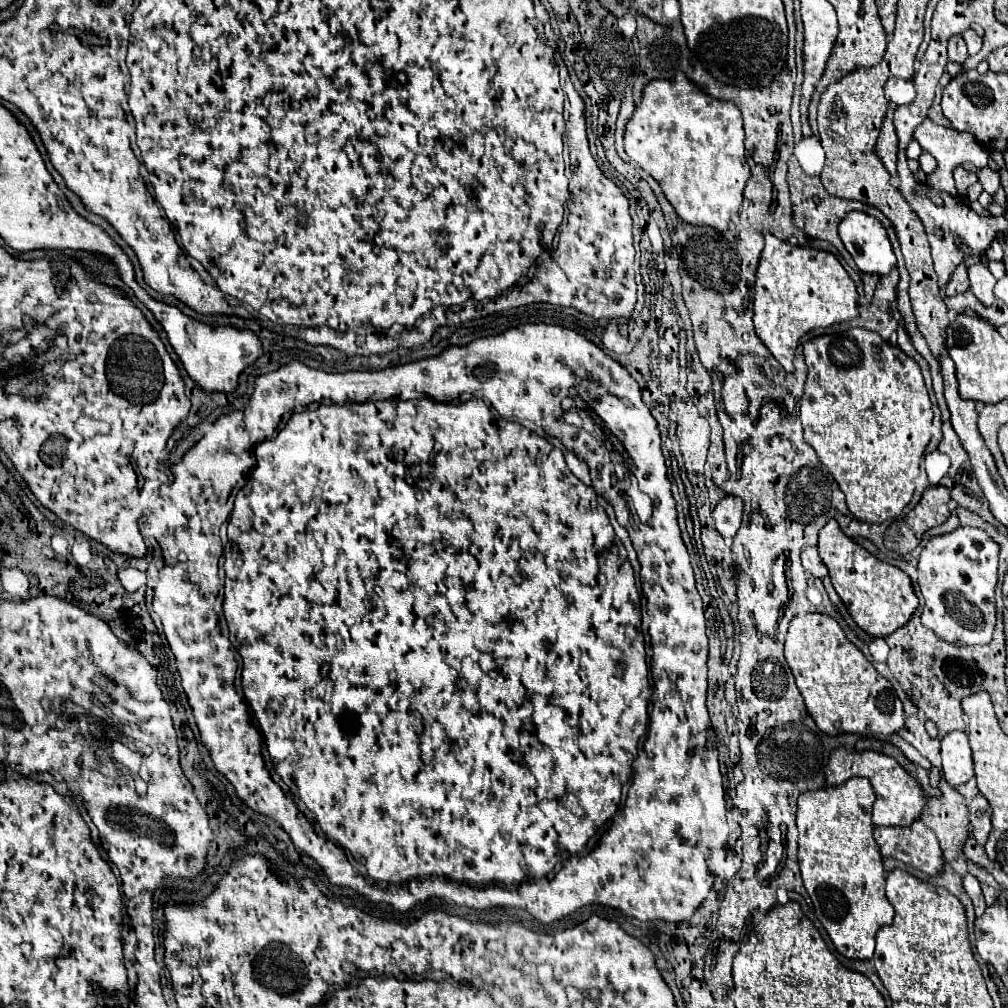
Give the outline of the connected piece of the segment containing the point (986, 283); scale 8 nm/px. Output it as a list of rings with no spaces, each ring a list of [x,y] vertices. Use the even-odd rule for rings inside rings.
[[[979,262],[979,264],[973,264],[969,268],[969,278],[971,278],[971,292],[977,296],[977,300],[983,304],[983,306],[991,306],[995,296],[993,296],[993,286],[995,286],[995,278],[993,274],[989,272],[987,264]]]

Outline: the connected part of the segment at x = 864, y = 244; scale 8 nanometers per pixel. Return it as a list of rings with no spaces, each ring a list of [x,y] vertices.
[[[847,214],[839,222],[839,236],[861,272],[887,274],[895,266],[889,236],[883,224],[869,214]]]

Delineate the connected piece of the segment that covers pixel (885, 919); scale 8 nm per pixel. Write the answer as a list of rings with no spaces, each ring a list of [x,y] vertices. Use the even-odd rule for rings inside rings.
[[[851,778],[841,786],[825,786],[815,792],[805,792],[797,800],[797,828],[799,828],[799,868],[805,890],[813,902],[815,916],[827,930],[835,950],[845,958],[871,960],[875,948],[875,934],[881,926],[893,922],[893,906],[885,898],[885,870],[879,846],[873,838],[871,806],[875,792],[867,778]]]

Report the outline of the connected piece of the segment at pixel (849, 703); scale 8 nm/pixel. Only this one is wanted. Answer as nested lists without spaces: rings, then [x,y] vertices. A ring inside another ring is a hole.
[[[803,612],[797,614],[787,630],[785,636],[785,660],[795,676],[797,688],[805,700],[805,708],[825,734],[843,734],[843,732],[879,732],[883,736],[889,736],[893,732],[899,732],[905,724],[905,712],[903,704],[897,698],[893,686],[889,680],[885,680],[869,662],[867,658],[845,638],[841,626],[827,614],[819,612]]]

